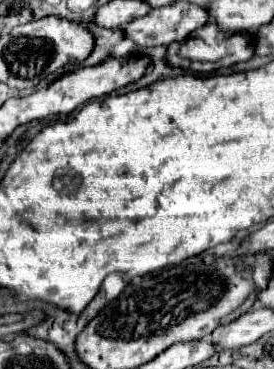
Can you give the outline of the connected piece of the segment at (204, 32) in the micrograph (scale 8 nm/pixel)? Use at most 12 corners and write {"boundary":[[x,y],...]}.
{"boundary":[[216,23],[170,43],[172,67],[212,73],[254,57],[250,33]]}

